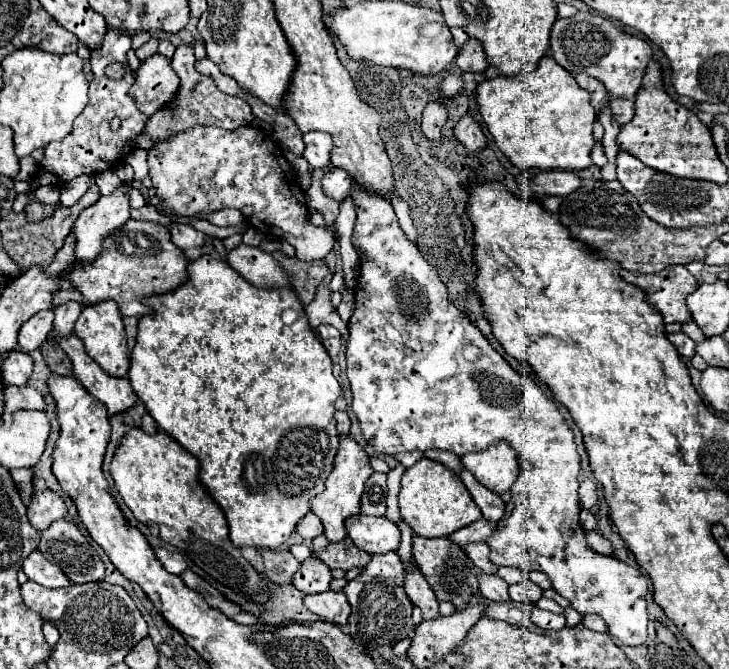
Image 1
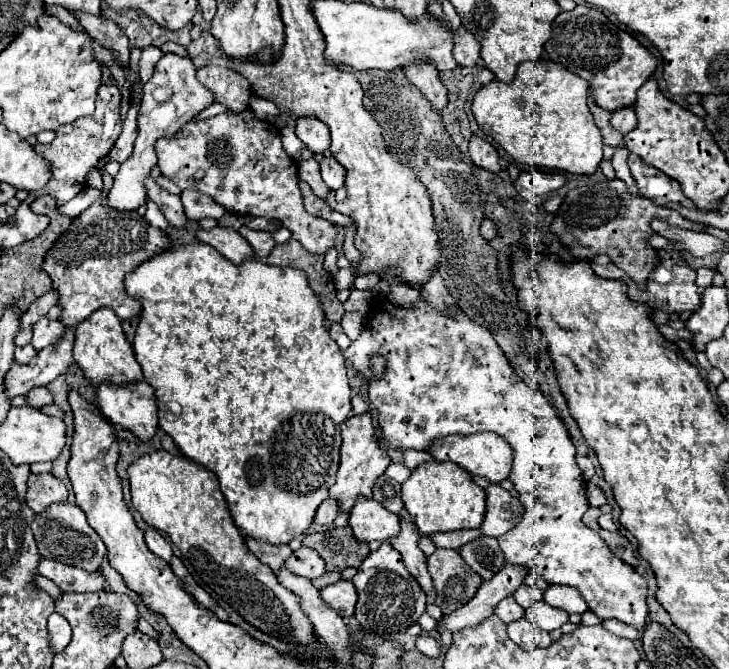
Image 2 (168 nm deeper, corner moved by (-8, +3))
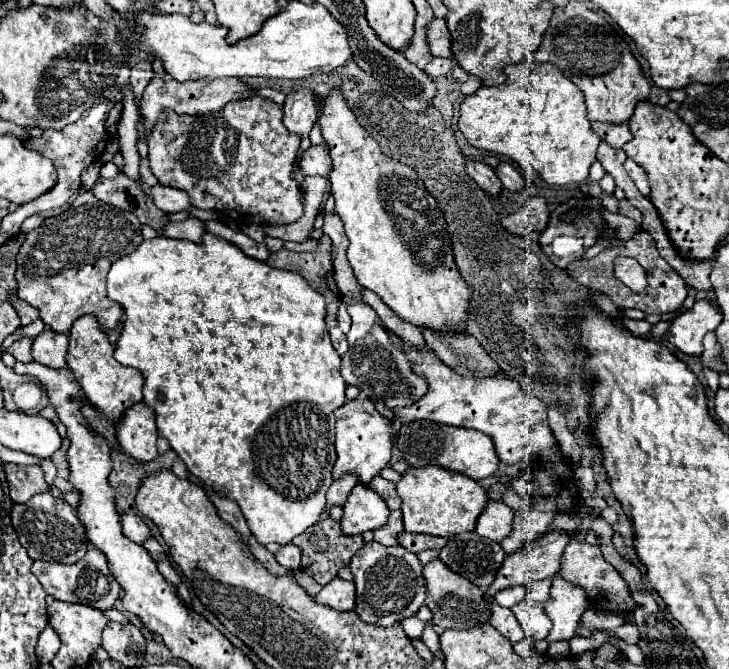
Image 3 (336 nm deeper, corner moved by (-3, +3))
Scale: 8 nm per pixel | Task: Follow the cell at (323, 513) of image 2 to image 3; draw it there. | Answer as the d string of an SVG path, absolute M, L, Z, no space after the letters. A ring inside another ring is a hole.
M353 472L343 474L341 478L333 480L333 484L327 490L327 510L331 510L333 504L345 504L345 498L349 496L349 492L353 490L353 486L357 482L359 482L359 478Z

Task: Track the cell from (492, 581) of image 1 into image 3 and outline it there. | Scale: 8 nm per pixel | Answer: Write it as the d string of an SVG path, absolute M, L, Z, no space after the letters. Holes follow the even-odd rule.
M491 602L491 624L497 632L505 634L505 638L509 638L511 644L517 644L525 638L525 632L521 630L521 624L517 622L517 618L513 618L513 612L509 608L501 608L495 606L495 602Z

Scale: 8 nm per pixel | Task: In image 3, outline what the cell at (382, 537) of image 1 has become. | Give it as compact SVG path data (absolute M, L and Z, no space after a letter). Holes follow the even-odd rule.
M361 482L351 490L341 516L341 530L349 536L363 534L365 530L375 530L377 526L383 526L387 522L389 508L385 506L385 500L375 494L369 486L363 486Z

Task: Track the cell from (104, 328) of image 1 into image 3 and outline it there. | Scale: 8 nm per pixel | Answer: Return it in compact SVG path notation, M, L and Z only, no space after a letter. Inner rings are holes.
M81 316L73 322L69 332L69 350L67 350L67 366L75 376L75 382L83 388L89 404L103 412L111 424L121 422L121 416L127 408L143 400L143 376L137 368L121 366L113 358L113 346L107 340L107 334L97 326L93 316Z

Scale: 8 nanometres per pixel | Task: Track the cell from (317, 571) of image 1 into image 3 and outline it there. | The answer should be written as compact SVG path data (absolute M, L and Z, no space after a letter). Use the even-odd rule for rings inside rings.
M285 544L285 546L281 546L275 554L275 560L283 566L283 568L287 568L287 570L297 570L297 568L301 568L301 550L297 550L297 546L293 546L293 544Z

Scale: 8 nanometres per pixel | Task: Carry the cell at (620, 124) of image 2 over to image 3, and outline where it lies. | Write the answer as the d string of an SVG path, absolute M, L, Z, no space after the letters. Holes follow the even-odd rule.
M591 122L591 130L609 146L621 148L625 142L629 142L633 136L629 132L627 124L609 124L609 122Z

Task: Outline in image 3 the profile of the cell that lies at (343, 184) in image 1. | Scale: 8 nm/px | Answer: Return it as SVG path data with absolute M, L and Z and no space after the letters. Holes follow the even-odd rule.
M327 144L321 146L309 146L301 156L301 172L303 176L327 176L331 172L331 158Z

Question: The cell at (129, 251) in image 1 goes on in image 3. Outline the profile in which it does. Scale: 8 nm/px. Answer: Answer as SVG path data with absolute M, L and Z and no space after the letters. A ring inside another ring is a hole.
M81 188L65 212L45 218L39 228L27 232L15 260L17 294L39 310L39 318L53 332L69 334L71 324L85 314L93 314L103 328L115 328L123 310L107 298L105 276L115 260L135 252L141 242L135 214L109 206Z

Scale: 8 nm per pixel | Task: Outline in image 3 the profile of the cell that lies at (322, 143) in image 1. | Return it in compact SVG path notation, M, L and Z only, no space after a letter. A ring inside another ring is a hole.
M295 86L287 94L283 110L285 110L283 124L287 126L287 130L299 136L309 136L309 130L313 128L313 122L317 118L315 94L309 88Z

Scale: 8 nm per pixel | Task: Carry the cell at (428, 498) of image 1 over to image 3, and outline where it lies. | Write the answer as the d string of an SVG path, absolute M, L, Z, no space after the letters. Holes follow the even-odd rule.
M439 466L409 468L397 482L397 492L403 500L403 528L413 534L431 534L431 536L455 536L461 532L473 532L479 514L485 510L489 496L487 492L471 478L441 470Z

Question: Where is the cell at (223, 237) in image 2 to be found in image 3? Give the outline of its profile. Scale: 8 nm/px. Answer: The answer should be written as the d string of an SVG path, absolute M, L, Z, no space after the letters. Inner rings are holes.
M187 218L183 222L167 222L161 228L161 236L167 238L179 238L179 240L193 240L193 242L201 242L201 236L205 234L205 224L197 218Z

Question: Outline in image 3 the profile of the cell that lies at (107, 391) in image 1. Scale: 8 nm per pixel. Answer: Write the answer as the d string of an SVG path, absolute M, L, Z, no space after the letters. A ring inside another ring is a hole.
M143 402L131 406L123 414L121 424L117 424L117 440L123 452L141 462L157 458L157 438L155 412Z

